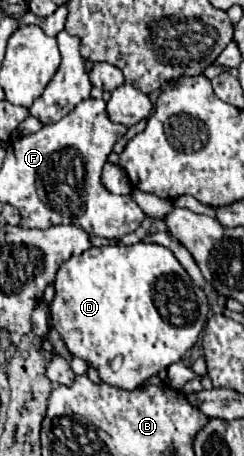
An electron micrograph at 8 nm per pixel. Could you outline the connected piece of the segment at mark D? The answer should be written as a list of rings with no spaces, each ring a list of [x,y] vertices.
[[[152,242],[90,248],[80,256],[72,256],[58,270],[54,288],[56,294],[50,306],[52,324],[70,354],[94,366],[102,382],[128,392],[178,362],[198,340],[210,310],[202,288],[192,282],[176,256],[168,248]]]

